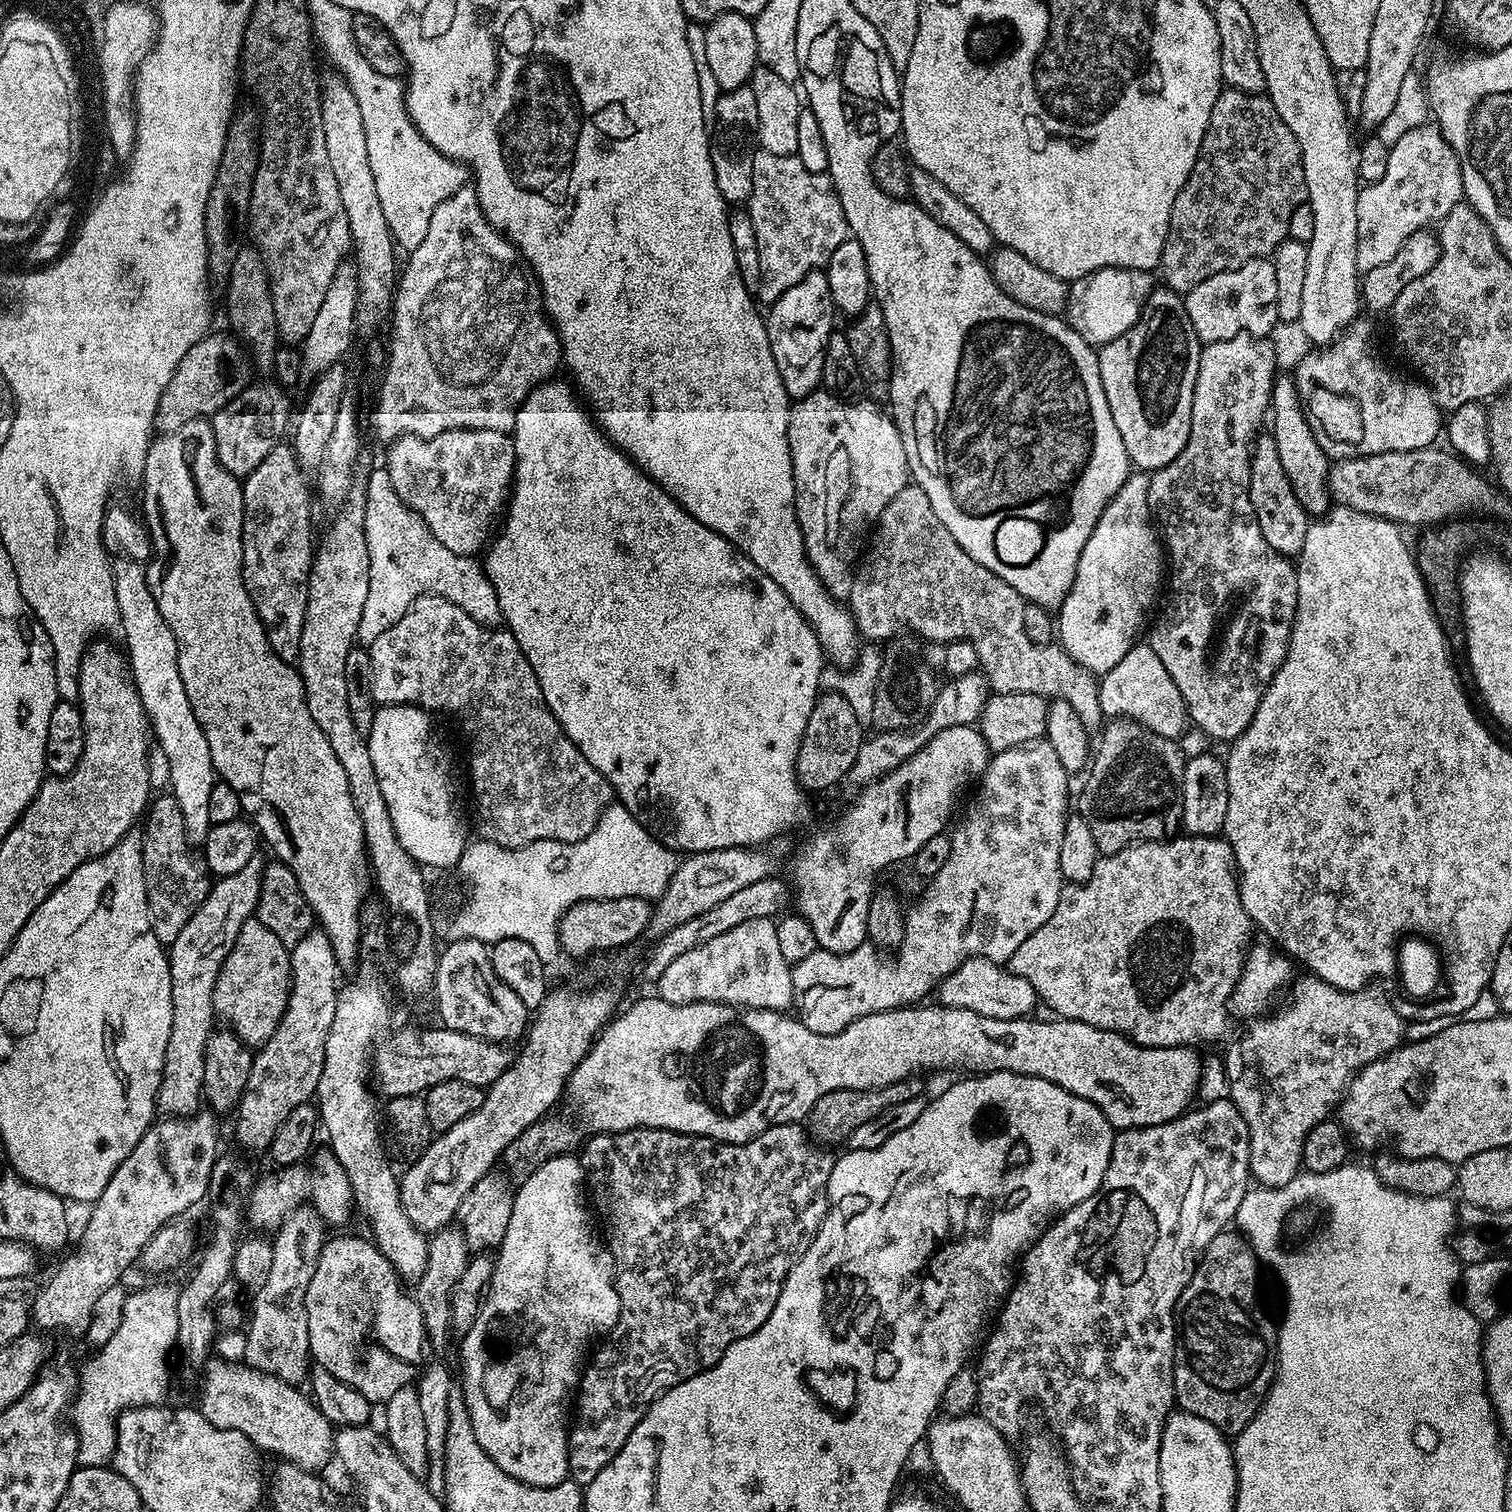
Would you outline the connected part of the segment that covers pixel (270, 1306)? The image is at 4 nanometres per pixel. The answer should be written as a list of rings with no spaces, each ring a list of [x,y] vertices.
[[[301,1206],[289,1214],[280,1229],[277,1229],[272,1240],[274,1263],[270,1265],[270,1275],[266,1282],[255,1289],[252,1302],[250,1300],[250,1319],[246,1324],[246,1354],[244,1360],[248,1367],[256,1368],[271,1376],[285,1380],[288,1385],[300,1386],[310,1376],[310,1334],[306,1322],[306,1290],[310,1286],[310,1278],[314,1278],[314,1270],[318,1266],[320,1251],[325,1246],[326,1225],[324,1219],[311,1206]]]

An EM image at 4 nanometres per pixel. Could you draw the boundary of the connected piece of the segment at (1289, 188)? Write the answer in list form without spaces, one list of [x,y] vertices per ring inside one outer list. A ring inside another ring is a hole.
[[[1225,87],[1214,102],[1214,110],[1210,110],[1210,122],[1206,126],[1206,134],[1200,143],[1196,161],[1182,186],[1182,190],[1178,190],[1178,194],[1174,198],[1174,206],[1170,210],[1168,233],[1166,234],[1166,242],[1162,246],[1158,265],[1158,272],[1164,275],[1163,283],[1173,292],[1186,294],[1194,286],[1198,286],[1198,282],[1206,282],[1206,278],[1214,278],[1214,274],[1234,270],[1238,266],[1242,266],[1247,260],[1271,257],[1275,253],[1276,247],[1286,239],[1286,233],[1290,226],[1290,214],[1294,214],[1294,210],[1298,210],[1298,206],[1305,203],[1307,198],[1306,174],[1302,170],[1302,154],[1298,146],[1298,138],[1294,138],[1294,134],[1290,134],[1290,126],[1286,126],[1286,122],[1282,122],[1278,110],[1274,110],[1271,100],[1264,94],[1253,94],[1242,92],[1236,88]]]

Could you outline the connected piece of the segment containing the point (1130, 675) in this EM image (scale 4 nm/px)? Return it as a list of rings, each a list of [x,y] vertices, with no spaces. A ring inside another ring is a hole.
[[[1151,643],[1134,644],[1118,665],[1103,673],[1097,688],[1099,706],[1105,717],[1136,720],[1156,734],[1175,741],[1181,739],[1186,726],[1189,727],[1188,707],[1181,691],[1170,678],[1158,654],[1154,653]]]

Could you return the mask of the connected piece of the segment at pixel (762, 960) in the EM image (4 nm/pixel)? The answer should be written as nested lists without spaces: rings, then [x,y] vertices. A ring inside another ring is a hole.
[[[775,919],[747,920],[694,950],[686,950],[662,970],[658,987],[660,999],[671,1004],[714,1002],[783,1013],[793,1007],[792,965],[782,958]]]

